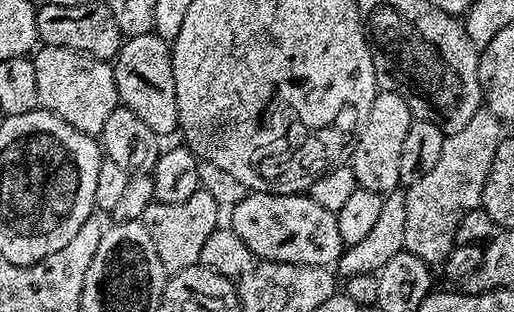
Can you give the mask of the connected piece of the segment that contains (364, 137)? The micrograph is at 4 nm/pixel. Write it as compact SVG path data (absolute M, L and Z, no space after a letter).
M379 92L374 105L370 105L370 115L366 117L354 144L356 163L353 162L351 168L357 187L370 189L370 193L385 196L388 192L397 190L401 186L398 173L400 155L413 118L410 105L406 105L406 101L402 101L402 97L398 97L398 93Z

